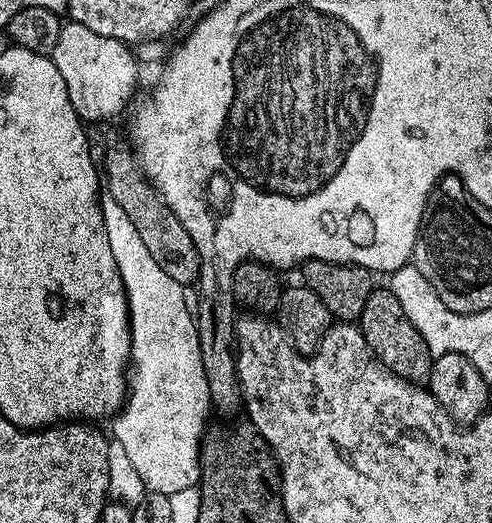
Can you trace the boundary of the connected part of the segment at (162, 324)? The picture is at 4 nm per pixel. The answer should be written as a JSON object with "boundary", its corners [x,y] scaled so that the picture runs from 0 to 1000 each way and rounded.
{"boundary":[[[220,363],[207,365],[205,400],[209,402],[209,432],[217,440],[217,463],[226,463],[226,488],[234,493],[234,509],[242,516],[242,532],[254,549],[254,576],[262,587],[262,637],[266,639],[266,677],[262,679],[264,698],[258,706],[258,755],[254,769],[246,776],[246,786],[228,797],[230,811],[228,839],[242,843],[252,855],[252,864],[260,870],[262,881],[274,891],[276,904],[295,924],[297,935],[315,945],[331,945],[346,948],[358,945],[364,937],[380,937],[380,929],[402,929],[409,916],[409,845],[417,839],[421,824],[421,809],[417,801],[429,790],[429,767],[425,763],[425,740],[421,738],[421,715],[413,707],[413,685],[409,683],[409,663],[404,662],[404,639],[400,637],[400,614],[396,610],[394,591],[388,587],[388,574],[376,568],[380,558],[378,545],[356,539],[356,532],[348,532],[348,524],[339,524],[339,516],[331,516],[331,509],[323,509],[323,501],[315,501],[315,486],[307,486],[307,478],[299,478],[299,468],[291,465],[291,453],[283,447],[283,440],[274,440],[266,417],[258,417],[250,394],[242,394],[242,386],[234,386],[232,373]]]}

